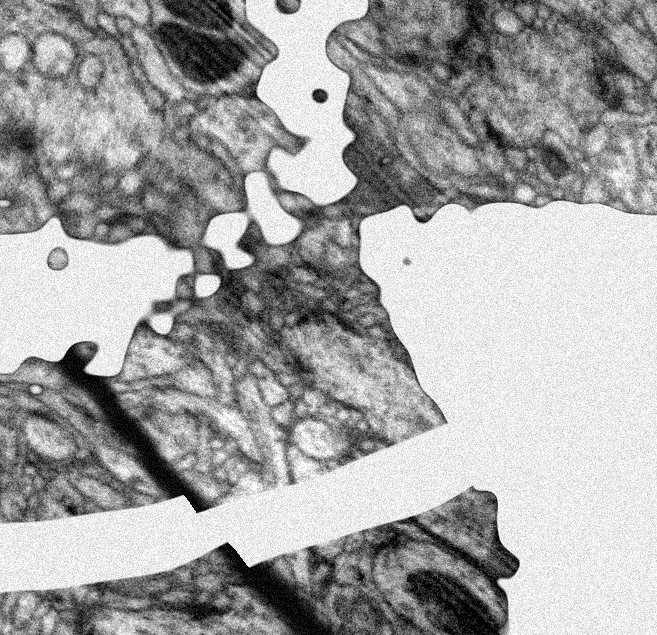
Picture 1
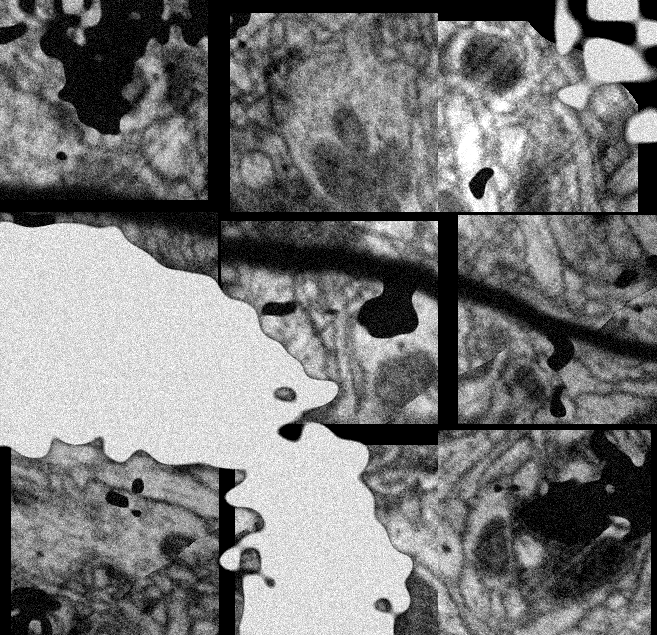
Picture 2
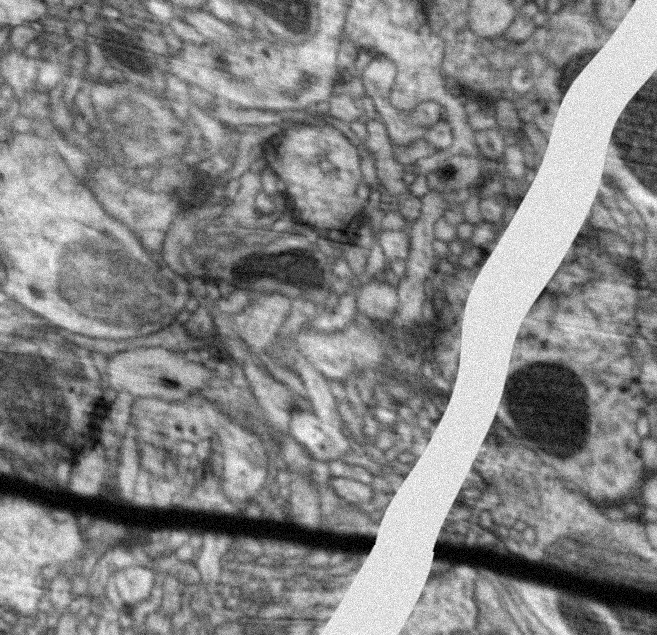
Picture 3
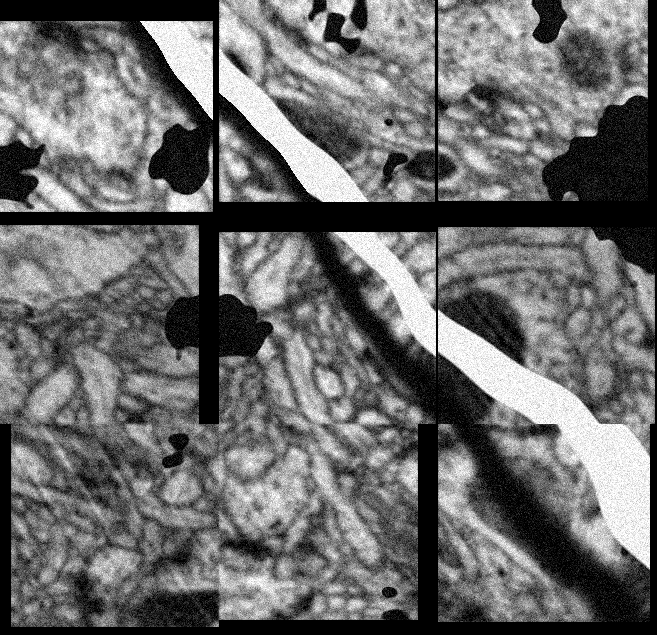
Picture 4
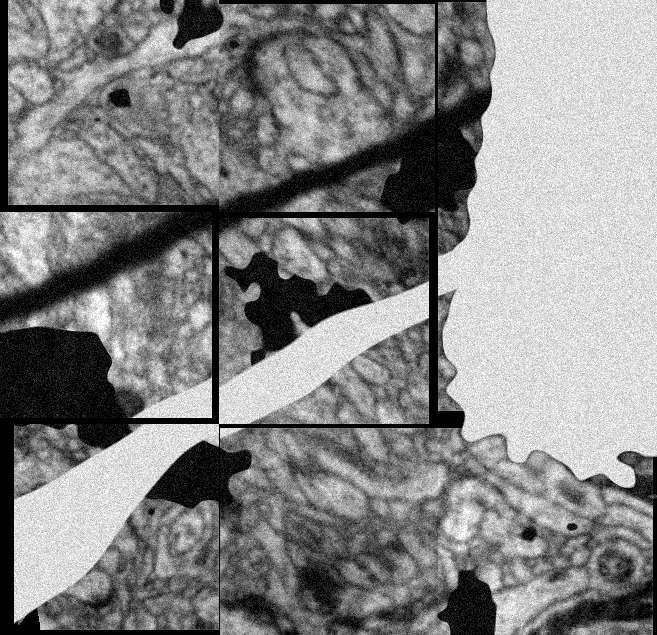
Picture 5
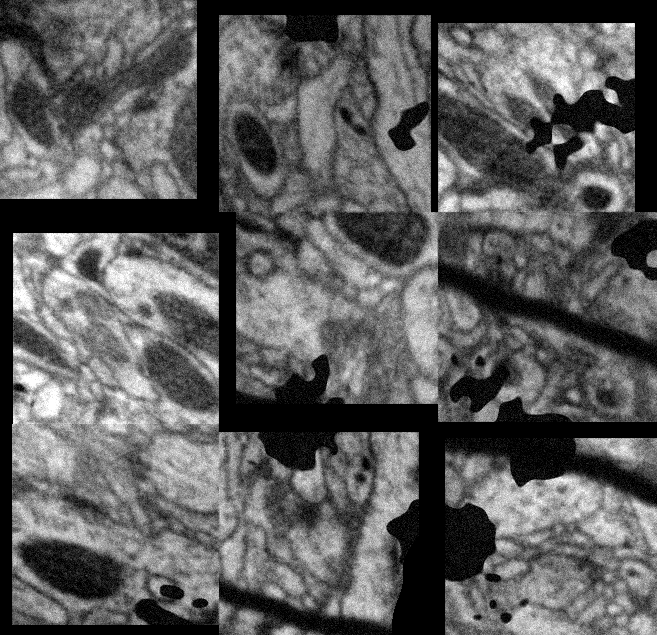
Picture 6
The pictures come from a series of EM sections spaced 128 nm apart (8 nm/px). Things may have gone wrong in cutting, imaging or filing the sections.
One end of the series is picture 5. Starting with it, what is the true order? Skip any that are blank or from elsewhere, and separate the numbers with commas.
5, 3, 4, 1, 6, 2

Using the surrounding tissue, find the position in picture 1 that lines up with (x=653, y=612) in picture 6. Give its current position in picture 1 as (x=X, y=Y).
(x=263, y=460)

